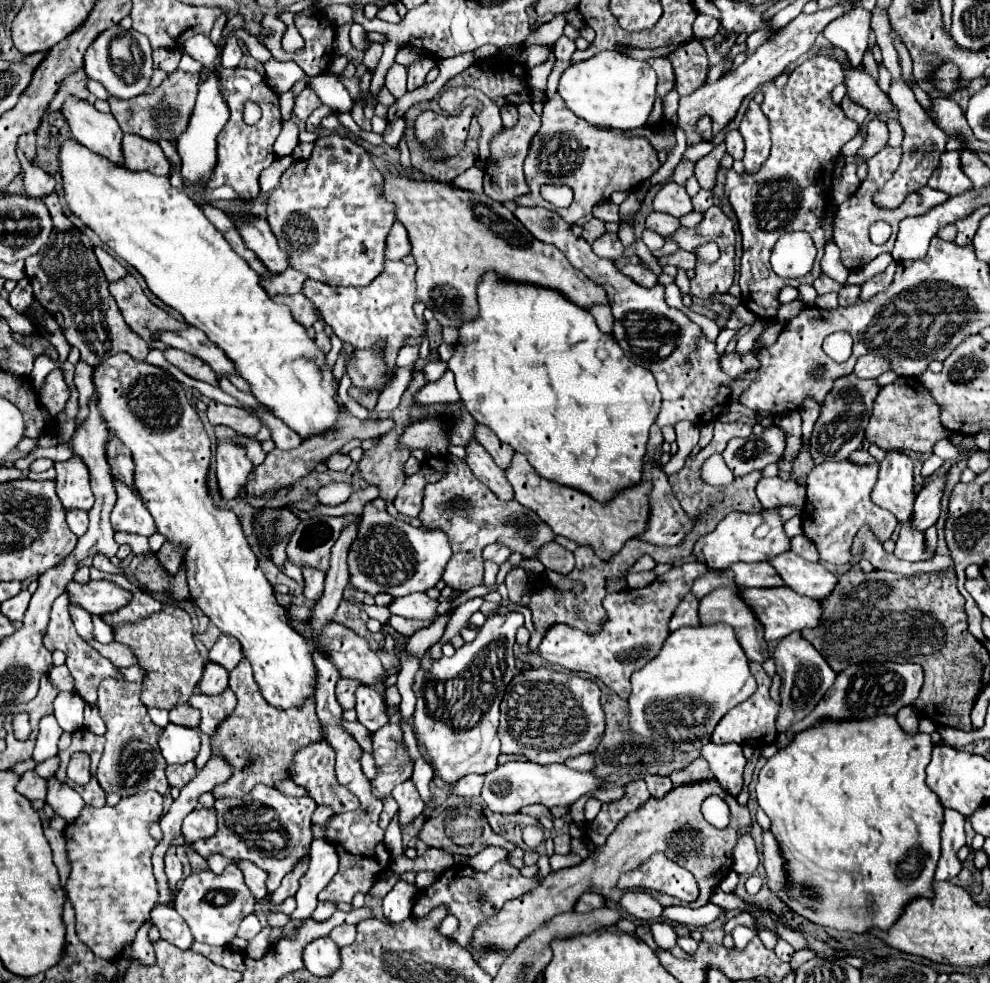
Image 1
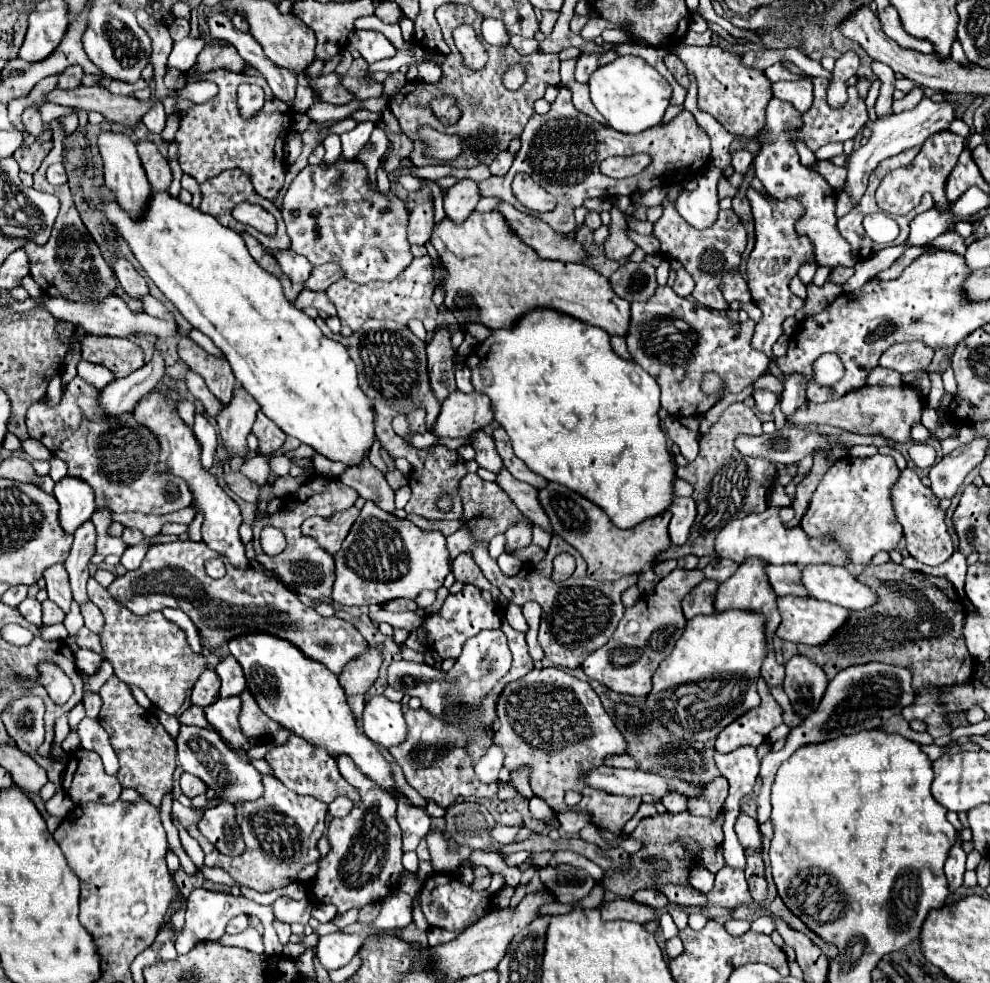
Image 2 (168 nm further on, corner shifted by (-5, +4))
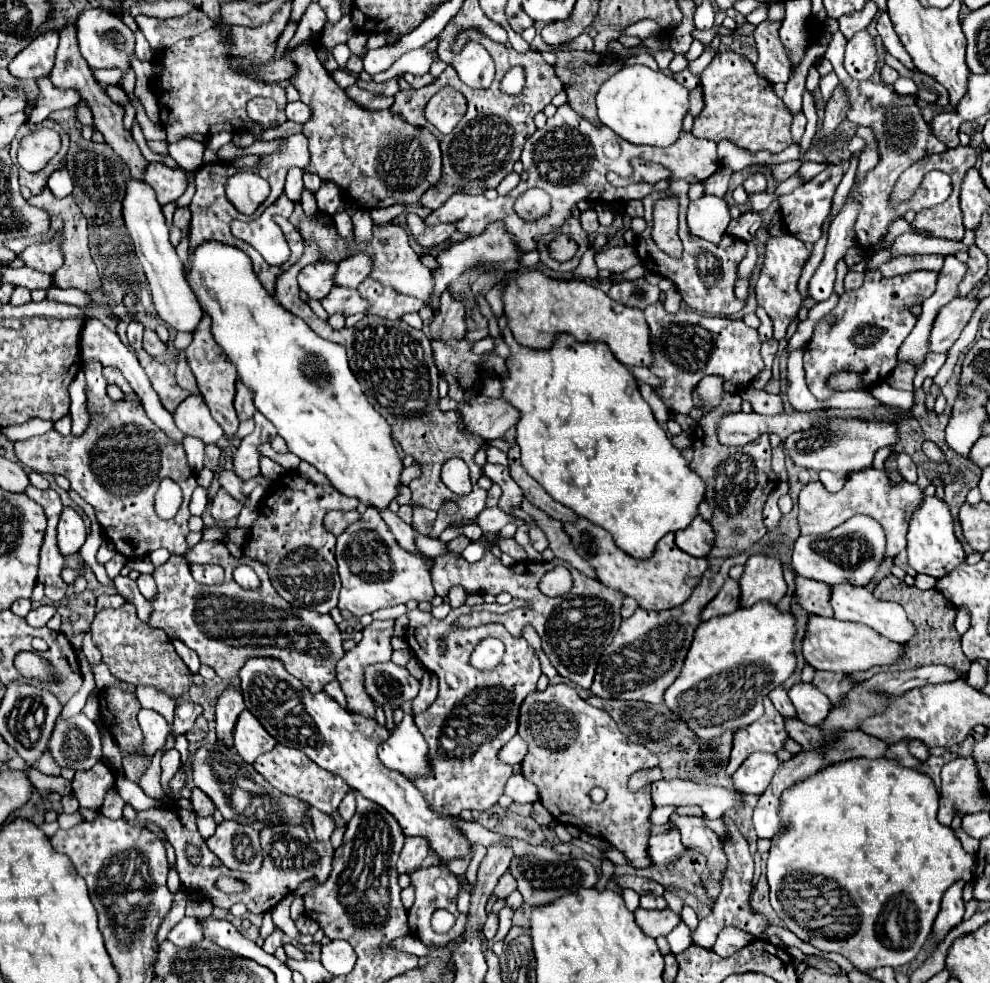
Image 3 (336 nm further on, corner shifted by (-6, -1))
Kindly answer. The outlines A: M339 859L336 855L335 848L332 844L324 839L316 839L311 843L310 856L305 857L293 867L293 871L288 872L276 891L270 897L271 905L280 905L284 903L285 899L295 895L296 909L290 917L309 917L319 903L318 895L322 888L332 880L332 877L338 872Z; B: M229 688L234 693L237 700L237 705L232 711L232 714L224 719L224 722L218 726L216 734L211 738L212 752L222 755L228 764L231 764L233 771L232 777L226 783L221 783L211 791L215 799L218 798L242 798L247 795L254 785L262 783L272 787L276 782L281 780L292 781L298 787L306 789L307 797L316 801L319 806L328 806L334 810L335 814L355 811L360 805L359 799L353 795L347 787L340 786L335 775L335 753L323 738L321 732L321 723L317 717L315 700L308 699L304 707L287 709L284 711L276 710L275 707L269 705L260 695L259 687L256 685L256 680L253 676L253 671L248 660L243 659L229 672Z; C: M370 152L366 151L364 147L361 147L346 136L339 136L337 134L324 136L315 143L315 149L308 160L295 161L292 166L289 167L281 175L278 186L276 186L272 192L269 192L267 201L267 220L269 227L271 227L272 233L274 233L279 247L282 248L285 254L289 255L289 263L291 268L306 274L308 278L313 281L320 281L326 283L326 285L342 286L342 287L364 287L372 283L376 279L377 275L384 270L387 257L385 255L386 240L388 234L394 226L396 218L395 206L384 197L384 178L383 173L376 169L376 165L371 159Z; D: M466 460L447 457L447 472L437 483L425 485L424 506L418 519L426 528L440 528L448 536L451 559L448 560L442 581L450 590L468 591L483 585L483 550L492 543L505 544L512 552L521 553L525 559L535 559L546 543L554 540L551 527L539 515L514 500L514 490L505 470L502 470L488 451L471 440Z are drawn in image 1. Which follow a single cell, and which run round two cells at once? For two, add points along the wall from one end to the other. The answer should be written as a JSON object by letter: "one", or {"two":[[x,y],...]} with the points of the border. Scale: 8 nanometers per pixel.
{"A":{"two":[[308,857],[307,868],[299,877],[295,894]]},"B":{"two":[[323,739],[302,746],[293,755],[290,766],[291,777]]},"C":"one","D":{"two":[[465,461],[473,474],[499,498],[505,501],[513,500]]}}

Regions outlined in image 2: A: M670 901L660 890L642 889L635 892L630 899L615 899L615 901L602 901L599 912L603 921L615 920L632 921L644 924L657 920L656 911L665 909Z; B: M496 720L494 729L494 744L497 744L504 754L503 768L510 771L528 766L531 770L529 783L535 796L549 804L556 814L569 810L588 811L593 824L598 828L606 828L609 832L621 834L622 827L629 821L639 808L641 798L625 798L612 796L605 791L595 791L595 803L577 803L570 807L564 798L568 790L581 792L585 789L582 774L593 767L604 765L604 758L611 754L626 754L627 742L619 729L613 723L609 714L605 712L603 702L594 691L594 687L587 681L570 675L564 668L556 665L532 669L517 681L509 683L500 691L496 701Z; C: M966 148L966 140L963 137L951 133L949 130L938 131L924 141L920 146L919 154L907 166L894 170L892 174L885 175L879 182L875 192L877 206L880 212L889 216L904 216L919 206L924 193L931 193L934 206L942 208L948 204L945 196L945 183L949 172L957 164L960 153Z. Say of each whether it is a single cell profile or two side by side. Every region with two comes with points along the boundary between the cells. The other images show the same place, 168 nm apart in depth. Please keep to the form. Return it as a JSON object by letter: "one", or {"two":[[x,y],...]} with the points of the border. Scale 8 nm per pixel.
{"A":{"two":[[632,897],[634,900],[654,910]]},"B":"one","C":"one"}

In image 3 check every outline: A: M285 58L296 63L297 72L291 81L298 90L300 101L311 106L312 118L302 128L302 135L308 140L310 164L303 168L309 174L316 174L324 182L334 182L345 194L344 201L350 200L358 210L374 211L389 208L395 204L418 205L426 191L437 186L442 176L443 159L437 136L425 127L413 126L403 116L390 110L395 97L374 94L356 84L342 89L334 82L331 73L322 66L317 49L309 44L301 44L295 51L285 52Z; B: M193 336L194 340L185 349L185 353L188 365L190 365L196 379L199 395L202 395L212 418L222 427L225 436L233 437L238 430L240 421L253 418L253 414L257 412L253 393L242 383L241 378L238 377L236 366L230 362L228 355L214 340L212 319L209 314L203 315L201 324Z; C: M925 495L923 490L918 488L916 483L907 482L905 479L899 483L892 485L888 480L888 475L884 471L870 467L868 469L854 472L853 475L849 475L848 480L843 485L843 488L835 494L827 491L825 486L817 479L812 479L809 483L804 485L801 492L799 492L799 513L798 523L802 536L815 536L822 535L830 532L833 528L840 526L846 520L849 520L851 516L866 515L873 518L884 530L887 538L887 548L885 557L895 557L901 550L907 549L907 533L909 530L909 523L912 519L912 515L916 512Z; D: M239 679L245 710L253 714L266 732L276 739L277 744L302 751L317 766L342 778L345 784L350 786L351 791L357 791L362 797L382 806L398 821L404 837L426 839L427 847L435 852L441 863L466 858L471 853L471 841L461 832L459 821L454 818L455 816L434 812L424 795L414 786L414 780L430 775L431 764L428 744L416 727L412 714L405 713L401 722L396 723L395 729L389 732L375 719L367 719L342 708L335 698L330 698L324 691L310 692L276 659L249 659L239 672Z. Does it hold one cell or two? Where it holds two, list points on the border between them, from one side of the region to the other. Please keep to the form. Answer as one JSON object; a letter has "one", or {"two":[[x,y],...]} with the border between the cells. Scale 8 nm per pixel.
{"A":{"two":[[345,89],[345,93],[363,107],[368,109],[389,109]]},"B":{"two":[[237,376],[234,383],[233,406],[240,420]]},"C":"one","D":{"two":[[390,732],[388,737],[376,749],[377,757],[390,770],[397,771],[412,781]]}}

